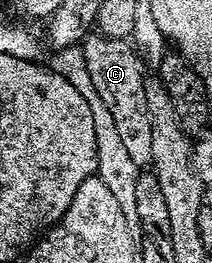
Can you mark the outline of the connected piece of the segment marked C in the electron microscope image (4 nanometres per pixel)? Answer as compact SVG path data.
M106 34L86 35L81 41L81 49L93 87L112 115L129 158L133 159L137 168L148 167L152 160L153 134L145 102L145 64L140 53L127 40L118 40Z

